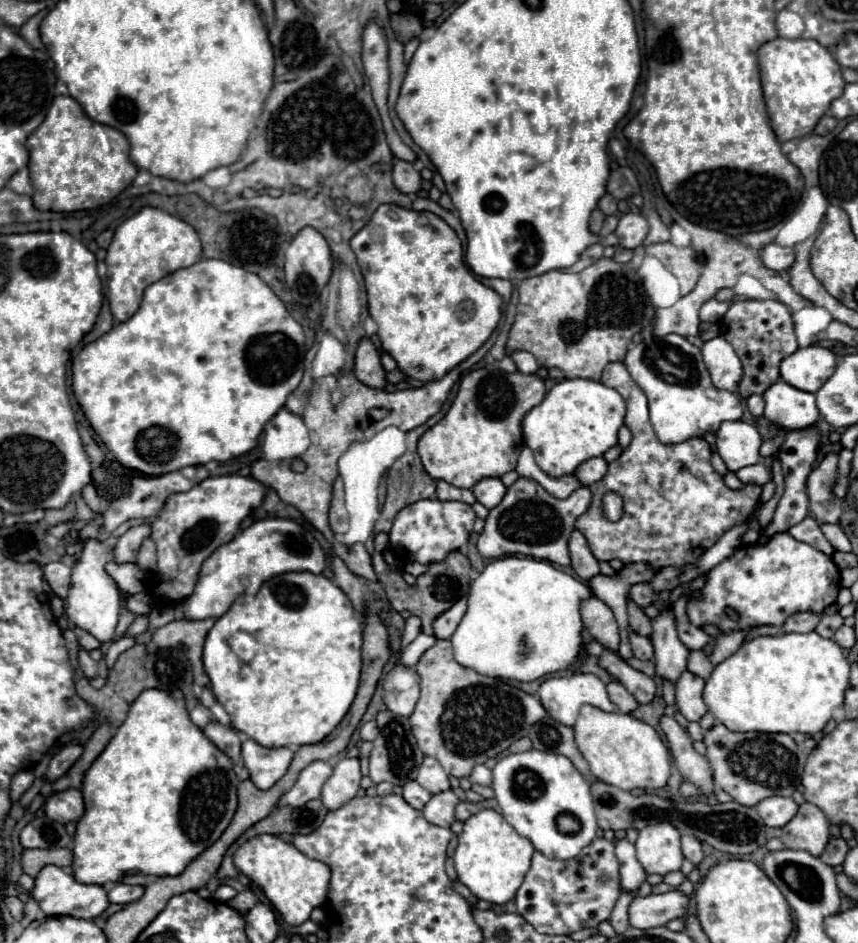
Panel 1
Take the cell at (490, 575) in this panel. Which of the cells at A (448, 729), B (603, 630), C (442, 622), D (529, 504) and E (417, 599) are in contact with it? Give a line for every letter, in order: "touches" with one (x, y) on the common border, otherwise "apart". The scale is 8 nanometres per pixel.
A: touches (474, 669)
B: touches (581, 612)
C: touches (461, 618)
D: touches (525, 556)
E: touches (469, 584)

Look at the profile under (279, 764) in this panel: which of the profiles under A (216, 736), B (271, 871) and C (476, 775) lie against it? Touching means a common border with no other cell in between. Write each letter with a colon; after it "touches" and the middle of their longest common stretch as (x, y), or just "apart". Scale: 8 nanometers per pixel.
A: touches (241, 753)
B: apart
C: apart

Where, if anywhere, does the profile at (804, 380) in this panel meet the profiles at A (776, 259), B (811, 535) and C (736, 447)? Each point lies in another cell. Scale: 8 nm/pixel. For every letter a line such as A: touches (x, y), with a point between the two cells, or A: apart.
A: apart
B: apart
C: apart

